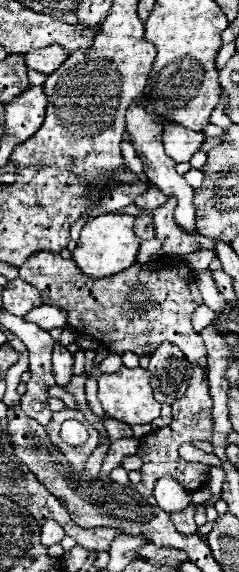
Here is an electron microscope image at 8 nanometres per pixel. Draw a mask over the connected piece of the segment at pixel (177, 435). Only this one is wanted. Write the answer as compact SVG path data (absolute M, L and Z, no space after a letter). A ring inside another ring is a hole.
M194 367L194 375L192 381L188 385L188 391L182 399L172 403L172 423L164 429L156 429L150 435L146 435L144 439L140 439L138 445L138 457L144 461L140 473L142 473L142 481L136 485L136 491L142 495L152 495L154 485L160 477L170 475L174 477L182 487L186 489L200 489L206 481L208 481L208 465L200 465L200 463L186 463L178 457L178 447L182 443L200 439L200 441L210 441L212 437L212 399L208 395L208 379L204 377L204 371L200 371L200 367Z

